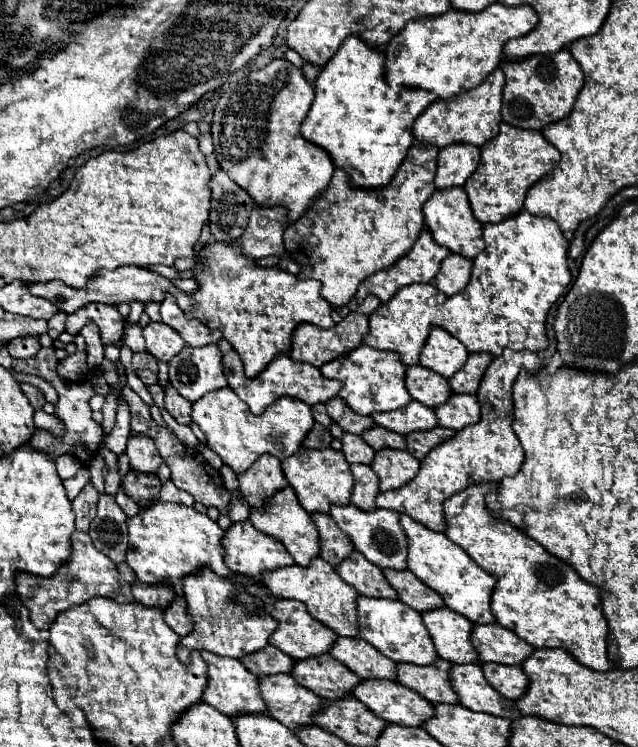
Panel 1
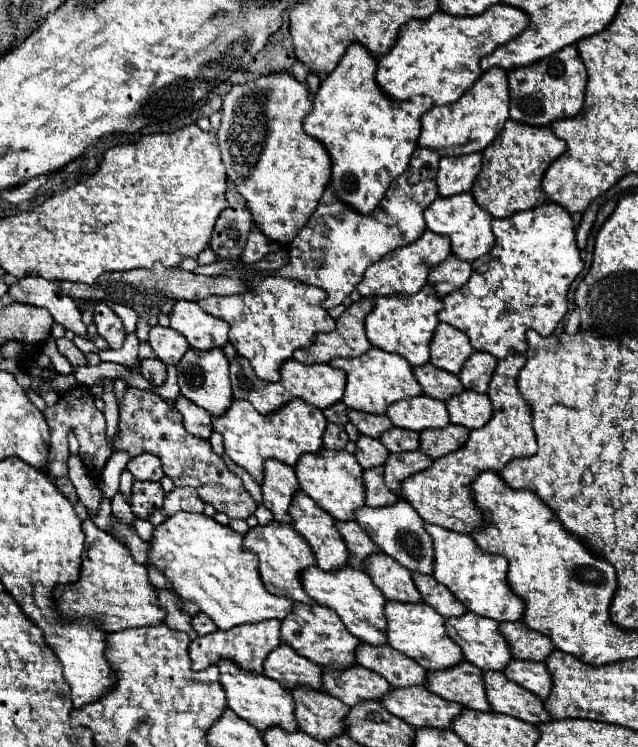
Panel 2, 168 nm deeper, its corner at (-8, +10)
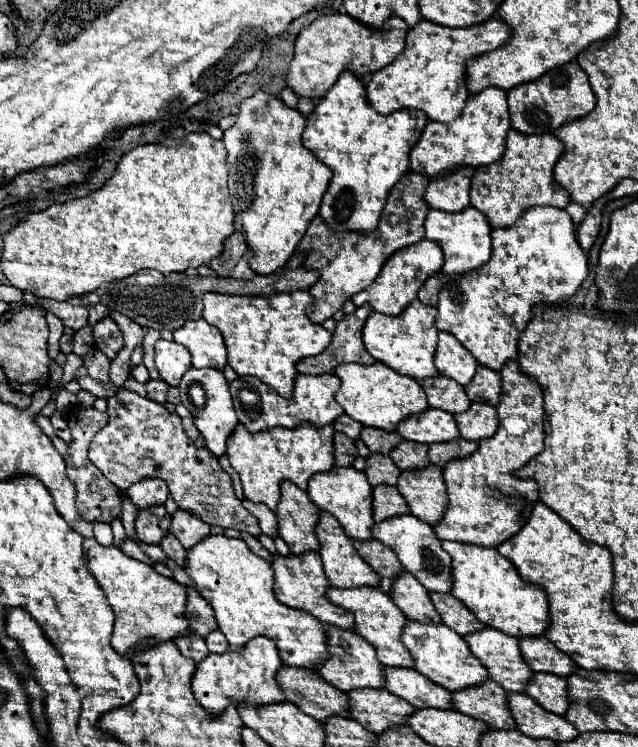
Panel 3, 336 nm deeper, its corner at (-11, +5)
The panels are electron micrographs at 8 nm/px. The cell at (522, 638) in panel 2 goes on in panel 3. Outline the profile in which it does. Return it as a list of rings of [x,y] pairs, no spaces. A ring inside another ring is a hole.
[[[525,637],[519,639],[519,643],[525,661],[535,673],[553,673],[559,677],[569,677],[577,669],[571,657],[559,651],[545,637]]]

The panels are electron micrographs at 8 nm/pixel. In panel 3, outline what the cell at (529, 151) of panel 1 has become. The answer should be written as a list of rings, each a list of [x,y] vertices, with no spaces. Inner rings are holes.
[[[511,129],[507,135],[507,149],[501,161],[475,169],[475,175],[471,179],[471,205],[487,217],[493,229],[511,227],[525,209],[535,205],[565,209],[571,201],[569,193],[553,179],[553,167],[559,161],[561,153],[563,143],[551,133],[523,135]]]

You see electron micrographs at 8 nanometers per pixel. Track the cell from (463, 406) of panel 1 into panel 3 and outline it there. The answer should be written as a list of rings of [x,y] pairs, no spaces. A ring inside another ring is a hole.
[[[473,403],[469,411],[455,415],[455,421],[459,425],[461,437],[467,441],[481,441],[497,433],[499,419],[493,405],[487,403]]]

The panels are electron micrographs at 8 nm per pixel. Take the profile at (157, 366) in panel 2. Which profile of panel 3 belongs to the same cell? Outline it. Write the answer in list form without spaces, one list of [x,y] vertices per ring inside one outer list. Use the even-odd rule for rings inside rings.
[[[149,379],[145,387],[147,387],[147,397],[149,397],[151,401],[161,403],[161,405],[165,403],[167,389],[169,389],[169,387],[167,387],[167,385],[163,385],[163,381],[161,381],[161,379],[155,379],[155,381],[153,381],[153,379]]]

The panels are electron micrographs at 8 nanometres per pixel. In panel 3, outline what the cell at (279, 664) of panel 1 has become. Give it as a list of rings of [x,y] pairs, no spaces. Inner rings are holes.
[[[283,667],[279,671],[279,685],[283,687],[287,701],[319,723],[325,723],[333,715],[351,719],[349,697],[335,691],[335,687],[319,675],[311,675],[311,671],[291,671],[289,667]]]

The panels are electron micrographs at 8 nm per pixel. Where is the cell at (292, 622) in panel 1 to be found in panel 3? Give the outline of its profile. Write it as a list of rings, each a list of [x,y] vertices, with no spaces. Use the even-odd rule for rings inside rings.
[[[327,627],[329,643],[331,643],[331,659],[319,669],[319,675],[337,687],[343,693],[351,689],[383,689],[385,687],[385,671],[379,659],[375,657],[375,647],[369,645],[361,635],[353,631],[339,631],[337,627]]]

